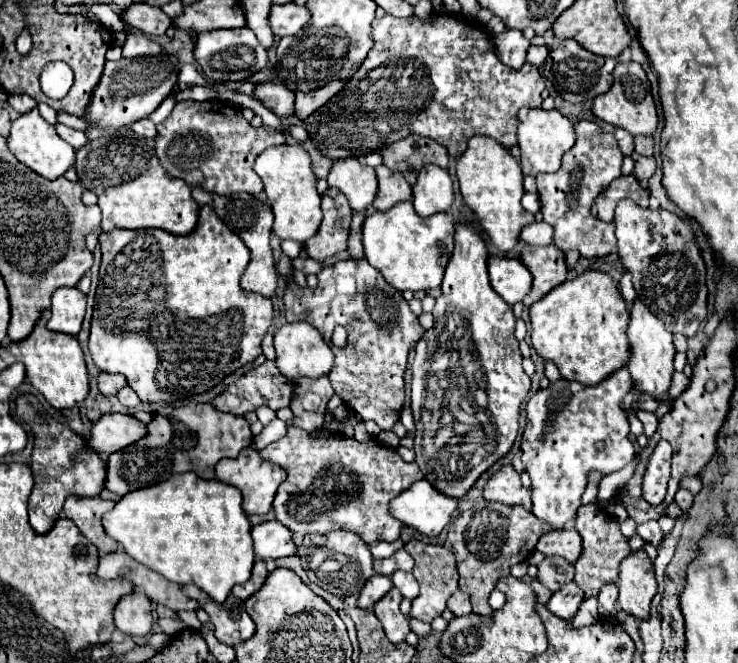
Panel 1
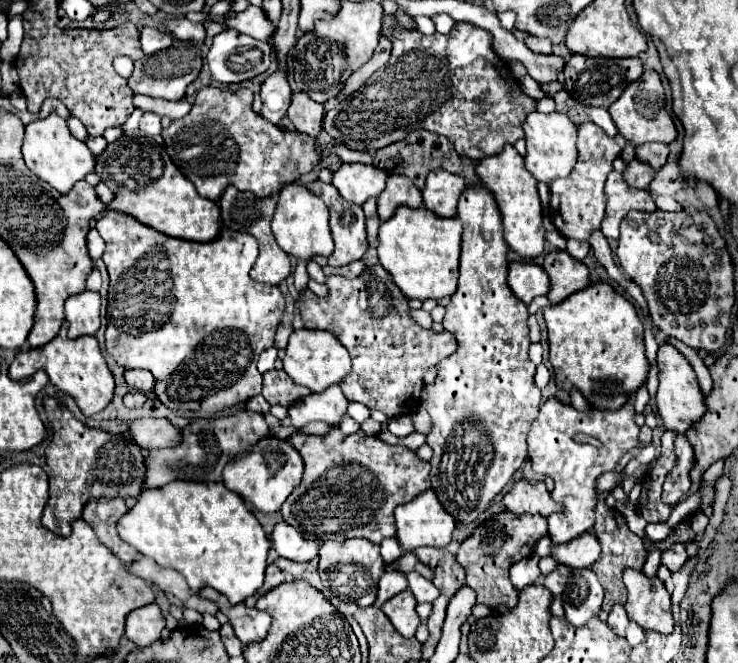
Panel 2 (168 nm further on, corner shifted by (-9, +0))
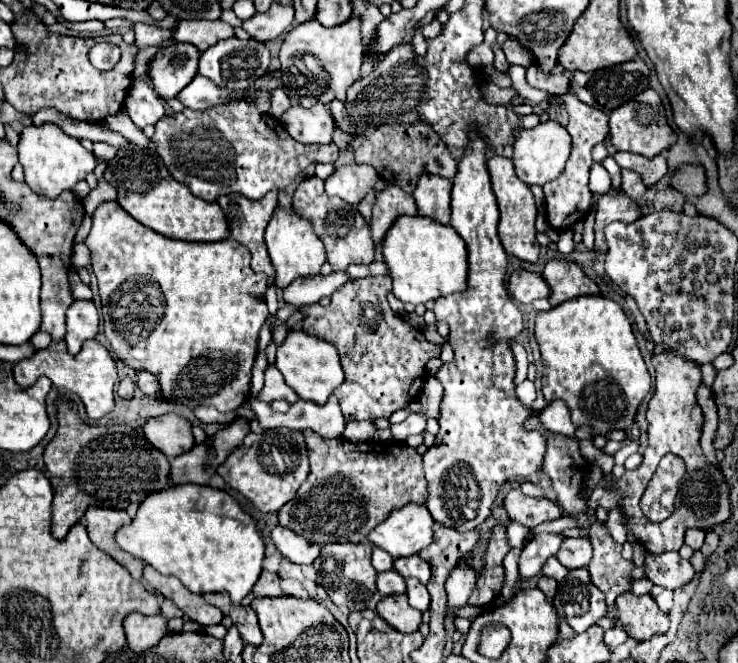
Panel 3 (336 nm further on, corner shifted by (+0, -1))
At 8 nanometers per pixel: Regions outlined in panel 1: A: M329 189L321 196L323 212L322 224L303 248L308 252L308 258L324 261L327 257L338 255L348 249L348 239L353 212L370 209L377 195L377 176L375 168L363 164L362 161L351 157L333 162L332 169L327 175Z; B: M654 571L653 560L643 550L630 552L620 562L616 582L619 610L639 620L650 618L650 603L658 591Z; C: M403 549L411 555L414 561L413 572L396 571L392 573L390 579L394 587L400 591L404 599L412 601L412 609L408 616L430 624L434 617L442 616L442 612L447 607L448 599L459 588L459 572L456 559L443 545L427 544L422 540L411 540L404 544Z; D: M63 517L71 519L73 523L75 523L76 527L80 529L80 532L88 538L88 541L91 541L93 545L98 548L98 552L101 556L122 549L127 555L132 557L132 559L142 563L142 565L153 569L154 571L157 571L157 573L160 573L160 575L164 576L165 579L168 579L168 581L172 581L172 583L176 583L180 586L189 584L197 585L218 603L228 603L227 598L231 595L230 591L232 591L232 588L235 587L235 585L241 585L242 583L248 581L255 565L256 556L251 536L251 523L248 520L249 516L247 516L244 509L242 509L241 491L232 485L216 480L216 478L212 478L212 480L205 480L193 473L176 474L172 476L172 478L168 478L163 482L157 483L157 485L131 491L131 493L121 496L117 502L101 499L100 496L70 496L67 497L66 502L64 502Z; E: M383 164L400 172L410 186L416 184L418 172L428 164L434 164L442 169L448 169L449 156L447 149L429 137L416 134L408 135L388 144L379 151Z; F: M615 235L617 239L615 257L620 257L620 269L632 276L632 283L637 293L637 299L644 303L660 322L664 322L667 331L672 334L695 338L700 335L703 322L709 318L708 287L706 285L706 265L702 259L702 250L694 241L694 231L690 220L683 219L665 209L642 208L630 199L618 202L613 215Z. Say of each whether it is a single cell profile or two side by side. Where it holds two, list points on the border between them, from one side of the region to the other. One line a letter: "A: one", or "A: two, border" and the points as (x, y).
A: two, border (329, 187), (338, 189), (347, 198), (348, 204), (353, 211)
B: one
C: two, border (413, 572), (413, 576), (418, 583), (419, 593), (411, 600)
D: two, border (115, 502), (113, 507), (100, 521), (105, 532), (120, 548)
E: one
F: one

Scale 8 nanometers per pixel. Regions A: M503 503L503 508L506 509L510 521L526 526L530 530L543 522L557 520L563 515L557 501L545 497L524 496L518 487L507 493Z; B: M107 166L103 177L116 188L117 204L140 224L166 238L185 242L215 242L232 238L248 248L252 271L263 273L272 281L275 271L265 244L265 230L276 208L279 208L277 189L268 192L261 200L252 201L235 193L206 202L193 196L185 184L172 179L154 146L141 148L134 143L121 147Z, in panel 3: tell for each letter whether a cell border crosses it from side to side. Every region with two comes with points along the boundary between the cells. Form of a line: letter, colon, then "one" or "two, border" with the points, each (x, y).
A: one
B: two, border (217, 200), (217, 204), (221, 208), (228, 225), (229, 237)

